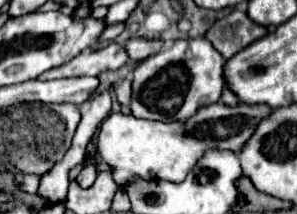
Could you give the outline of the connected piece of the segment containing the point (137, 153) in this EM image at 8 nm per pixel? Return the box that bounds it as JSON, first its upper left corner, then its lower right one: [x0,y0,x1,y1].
[97,101,273,189]

